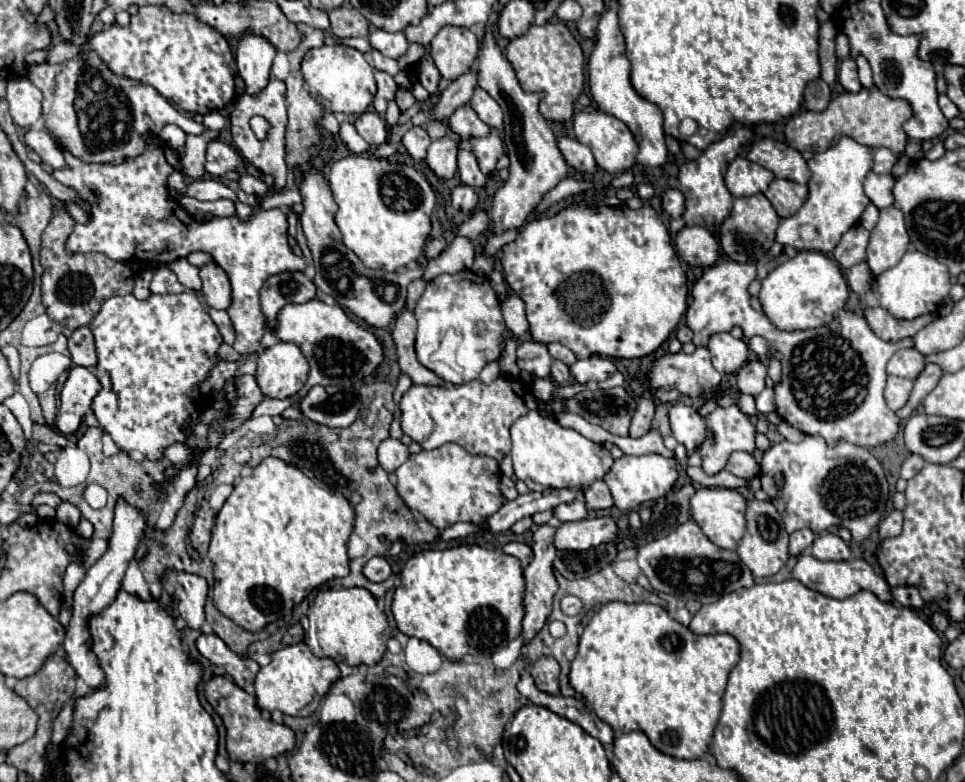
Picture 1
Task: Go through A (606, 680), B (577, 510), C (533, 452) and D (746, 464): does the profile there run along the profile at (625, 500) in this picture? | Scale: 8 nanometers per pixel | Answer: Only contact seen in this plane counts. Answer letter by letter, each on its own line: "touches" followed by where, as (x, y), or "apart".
A: apart
B: apart
C: touches (609, 470)
D: apart

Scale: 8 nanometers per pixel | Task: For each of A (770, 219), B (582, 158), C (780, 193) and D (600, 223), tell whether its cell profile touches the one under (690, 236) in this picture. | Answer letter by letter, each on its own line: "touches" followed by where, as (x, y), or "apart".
A: touches (717, 244)
B: apart
C: apart
D: touches (675, 248)

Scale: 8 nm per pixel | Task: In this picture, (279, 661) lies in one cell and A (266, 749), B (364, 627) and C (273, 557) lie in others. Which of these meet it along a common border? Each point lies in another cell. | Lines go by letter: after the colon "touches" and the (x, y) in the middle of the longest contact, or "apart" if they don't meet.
A: touches (257, 704)
B: touches (318, 656)
C: apart

